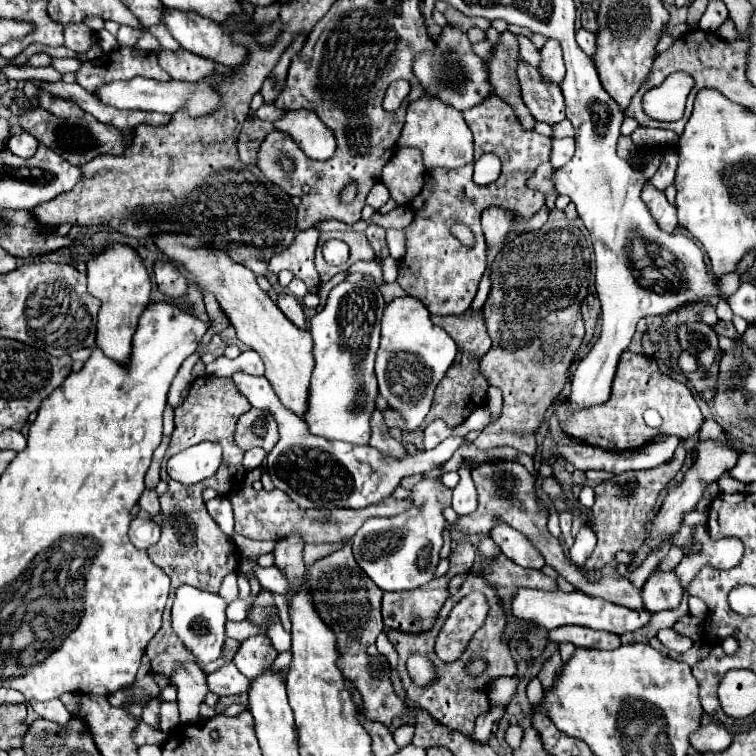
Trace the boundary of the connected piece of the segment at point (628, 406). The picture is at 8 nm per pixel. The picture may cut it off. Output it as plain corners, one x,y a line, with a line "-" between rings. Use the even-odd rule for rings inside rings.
624,351
616,377
612,383
612,393
608,401
600,405
590,405
590,407
576,407
570,409
570,399
558,399
552,403
554,415
560,421
560,427
574,439
580,439
582,443
600,447
600,449
610,449
610,451
622,451
622,449
638,449
644,443
652,441
658,433
664,435
676,435
680,439
688,439
700,431
700,425
704,423
704,415
690,393
690,389
682,383
676,383
668,375
664,375
656,361
652,357
646,357
642,353
632,353
-
646,409
656,409
662,417
662,427
652,429
644,423
642,413

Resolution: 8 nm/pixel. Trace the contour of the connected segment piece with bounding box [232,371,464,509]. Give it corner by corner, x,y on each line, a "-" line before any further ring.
236,371
232,373
232,381
238,391
252,403
252,407
268,409
278,419
280,441
266,457
268,475
278,489
290,495
290,499
304,509
362,509
380,503
384,497
390,497
394,493
396,481
400,481
404,475
425,473
440,467
464,443
464,437
448,437
436,449
404,455
402,459
386,459
378,455
378,451
374,451
370,445
354,447
350,443
330,443
326,439
318,439
316,435
306,435
306,425
302,419
280,403
266,377

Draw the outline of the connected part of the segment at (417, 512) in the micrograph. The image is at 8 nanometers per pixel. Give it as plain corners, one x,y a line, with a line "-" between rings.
424,479
412,489
409,498
413,504
410,511
392,517
372,517
352,539
356,563
382,591
408,591
426,585
434,579
440,561
444,531
442,509
450,505
452,491
438,479

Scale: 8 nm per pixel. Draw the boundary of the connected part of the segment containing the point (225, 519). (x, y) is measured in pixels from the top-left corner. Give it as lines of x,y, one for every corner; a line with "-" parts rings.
216,497
212,501
207,501
205,505
208,513
214,517
214,521
218,523
220,529
232,539
234,534
234,516
230,501
226,497

